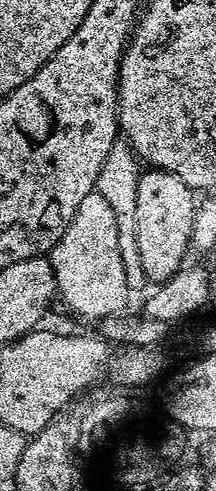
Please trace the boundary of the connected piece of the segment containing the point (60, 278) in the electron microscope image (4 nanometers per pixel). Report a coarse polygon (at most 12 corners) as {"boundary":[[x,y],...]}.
{"boundary":[[83,196],[47,257],[56,293],[97,324],[131,298],[116,213]]}

